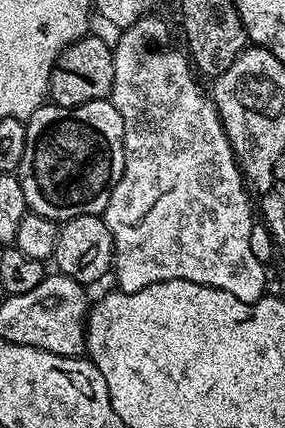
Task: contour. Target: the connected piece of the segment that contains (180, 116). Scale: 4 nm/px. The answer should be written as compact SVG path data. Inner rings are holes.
M140 17L136 19L133 26L126 28L119 38L119 44L113 49L115 60L113 61L113 89L109 102L115 106L117 113L123 118L123 148L125 149L125 169L121 181L113 189L109 197L109 205L103 210L102 218L107 223L109 233L113 237L115 246L115 261L113 264L113 279L117 282L118 290L137 293L137 289L145 289L150 283L161 281L173 281L184 279L200 283L206 287L216 287L222 291L233 293L237 301L256 303L258 299L264 298L267 287L268 268L257 257L253 257L251 246L249 246L249 233L253 216L251 216L251 203L248 192L245 190L243 175L239 172L239 164L235 161L235 155L231 152L231 146L227 140L227 134L223 128L223 122L219 120L219 112L215 110L214 102L199 88L196 72L189 62L188 56L179 51L163 51L167 47L167 27L159 19L147 19Z

